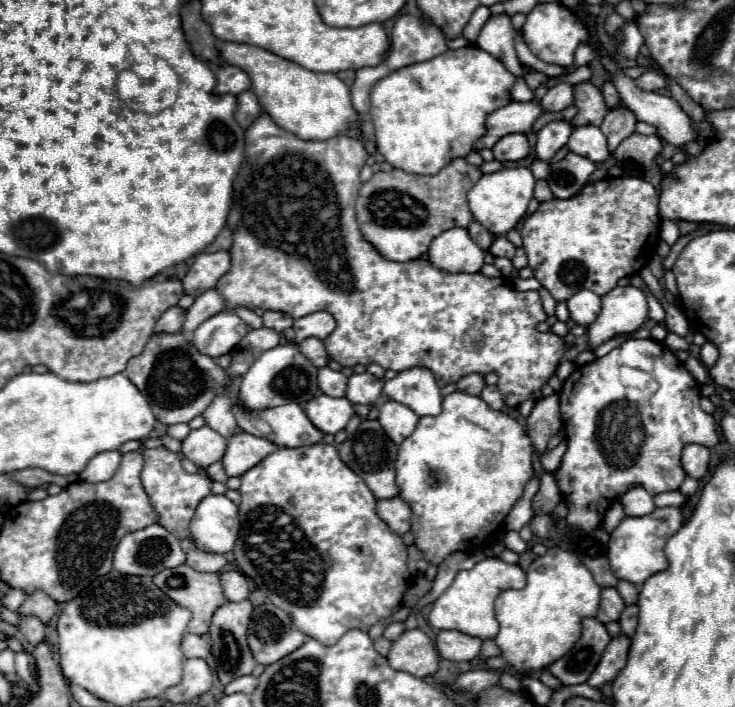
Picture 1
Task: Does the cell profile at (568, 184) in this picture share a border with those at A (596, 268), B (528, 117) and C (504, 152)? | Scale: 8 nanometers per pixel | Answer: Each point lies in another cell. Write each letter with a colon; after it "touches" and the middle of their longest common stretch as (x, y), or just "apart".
A: touches (573, 195)
B: apart
C: apart

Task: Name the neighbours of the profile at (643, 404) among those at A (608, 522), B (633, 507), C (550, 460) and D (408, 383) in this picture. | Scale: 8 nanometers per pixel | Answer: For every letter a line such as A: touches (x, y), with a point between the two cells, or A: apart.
A: touches (605, 512)
B: touches (642, 487)
C: touches (561, 456)
D: apart

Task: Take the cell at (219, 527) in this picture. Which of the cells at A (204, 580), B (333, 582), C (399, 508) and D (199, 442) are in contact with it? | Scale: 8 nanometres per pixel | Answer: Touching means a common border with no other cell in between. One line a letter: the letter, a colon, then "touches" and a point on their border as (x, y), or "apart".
A: apart
B: touches (240, 526)
C: apart
D: apart

